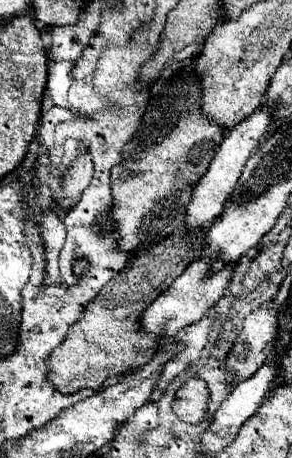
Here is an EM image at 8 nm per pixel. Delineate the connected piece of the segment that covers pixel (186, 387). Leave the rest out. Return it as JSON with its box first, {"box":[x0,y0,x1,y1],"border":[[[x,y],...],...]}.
{"box":[173,379,209,423],"border":[[[189,379],[175,393],[173,413],[187,423],[199,423],[203,419],[207,403],[209,403],[209,391],[205,387],[205,381]]]}

